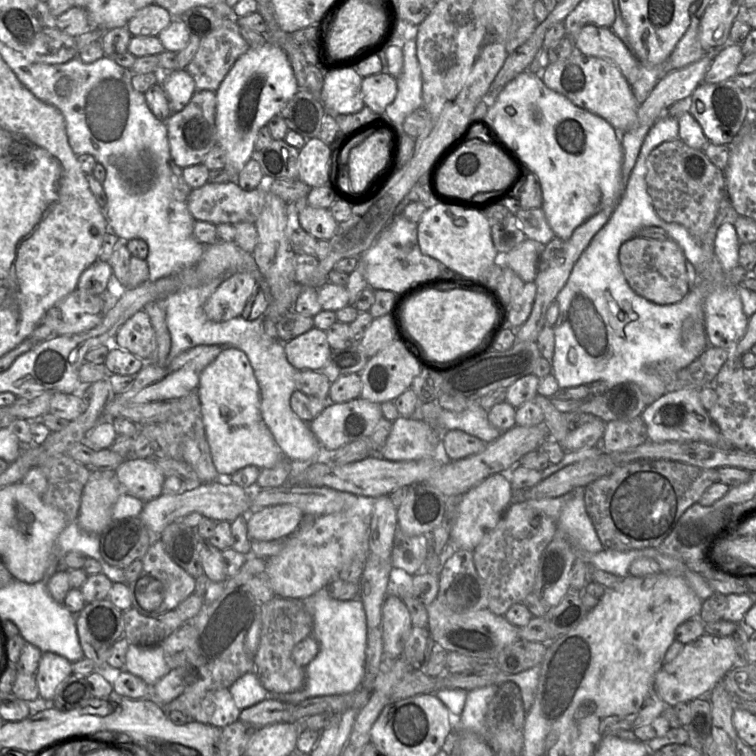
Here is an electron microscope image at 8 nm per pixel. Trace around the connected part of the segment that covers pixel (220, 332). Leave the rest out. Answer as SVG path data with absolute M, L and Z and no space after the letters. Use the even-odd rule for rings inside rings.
M227 277L209 283L184 288L162 300L166 311L166 324L170 335L170 350L166 364L182 352L199 345L234 346L243 350L249 358L260 388L262 419L269 428L283 457L296 465L314 461L321 453L321 445L309 428L292 410L290 398L295 387L296 370L288 361L284 343L266 337L263 318L246 320L241 316L223 322L209 320L204 313L204 304L221 282Z

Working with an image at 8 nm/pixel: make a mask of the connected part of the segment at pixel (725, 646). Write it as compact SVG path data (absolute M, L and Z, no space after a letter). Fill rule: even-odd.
M703 634L697 640L685 644L679 655L671 662L664 663L657 672L654 688L659 697L668 705L708 696L728 671L739 663L739 654L732 636L717 637Z

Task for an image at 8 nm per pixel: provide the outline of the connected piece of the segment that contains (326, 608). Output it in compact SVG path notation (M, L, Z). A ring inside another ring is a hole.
M312 595L301 600L313 619L312 635L319 644L319 651L305 668L306 682L303 688L291 693L270 694L284 703L298 704L310 698L341 695L362 686L365 676L367 647L367 619L362 601L337 600L328 595Z

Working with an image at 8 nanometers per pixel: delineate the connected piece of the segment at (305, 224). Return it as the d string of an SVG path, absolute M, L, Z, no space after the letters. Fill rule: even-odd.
M307 206L298 215L300 226L317 240L331 240L339 223L329 209Z

